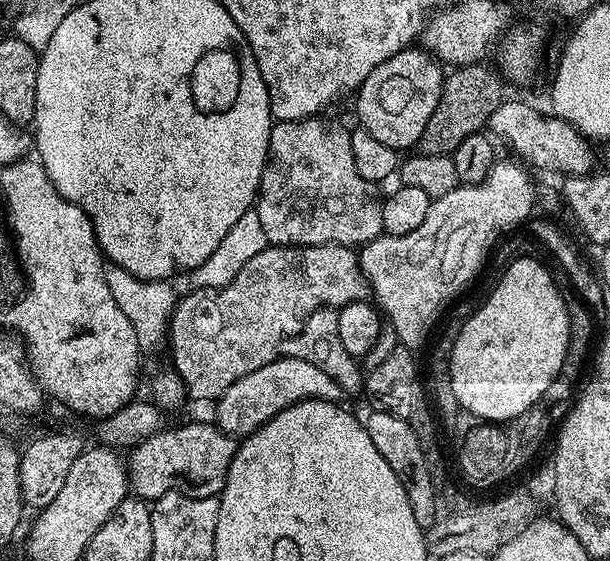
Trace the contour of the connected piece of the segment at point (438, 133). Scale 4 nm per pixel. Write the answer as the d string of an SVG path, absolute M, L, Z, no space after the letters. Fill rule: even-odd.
M478 63L454 68L446 76L439 103L435 111L431 111L431 119L427 119L427 127L423 127L423 135L417 140L416 148L427 155L453 154L463 139L482 132L488 126L491 111L495 111L506 96L504 88L503 78L492 64Z

